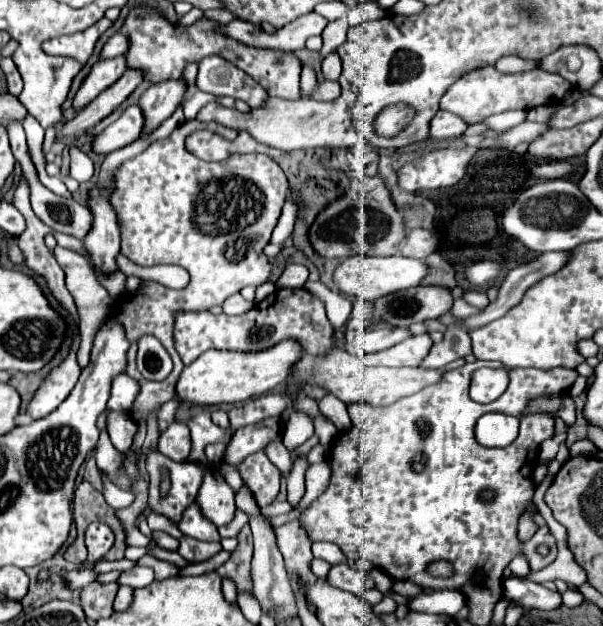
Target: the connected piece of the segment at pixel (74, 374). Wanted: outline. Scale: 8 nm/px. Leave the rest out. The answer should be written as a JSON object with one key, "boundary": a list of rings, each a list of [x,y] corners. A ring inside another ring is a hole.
{"boundary":[[[75,330],[75,338],[71,344],[69,354],[65,356],[65,360],[53,368],[47,378],[43,380],[43,384],[39,386],[39,390],[33,394],[33,398],[27,404],[25,414],[33,420],[43,418],[47,414],[51,414],[73,390],[75,382],[79,380],[81,368],[77,364],[77,346],[79,346],[81,338],[79,338],[79,330]]]}

